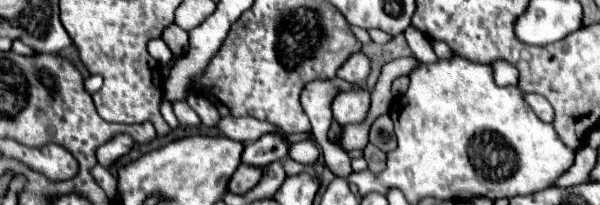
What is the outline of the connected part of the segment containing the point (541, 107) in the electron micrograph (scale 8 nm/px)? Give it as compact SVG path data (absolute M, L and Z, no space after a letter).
M524 95L524 99L544 123L552 123L554 121L554 109L542 95Z

